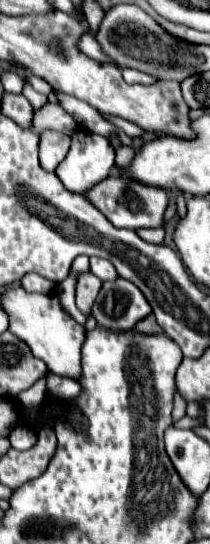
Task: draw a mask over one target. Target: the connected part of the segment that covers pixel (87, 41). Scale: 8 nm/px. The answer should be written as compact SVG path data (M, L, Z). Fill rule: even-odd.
M86 32L86 34L82 34L82 38L80 38L80 50L86 54L86 56L90 56L92 60L98 60L98 62L108 62L108 64L114 64L114 60L110 60L110 56L106 56L106 52L102 52L102 48L100 48L100 44Z

